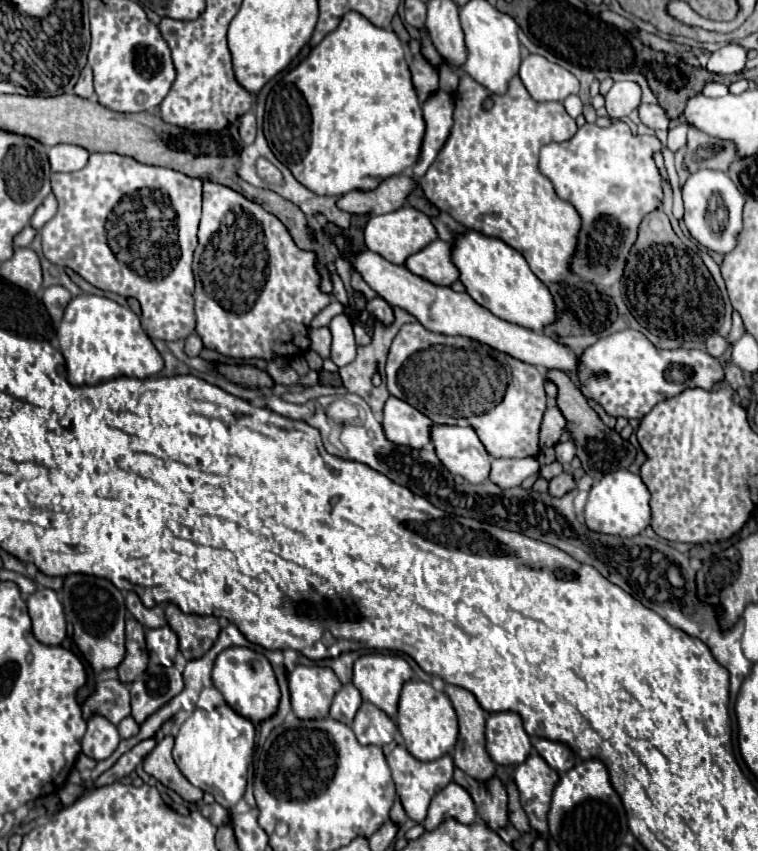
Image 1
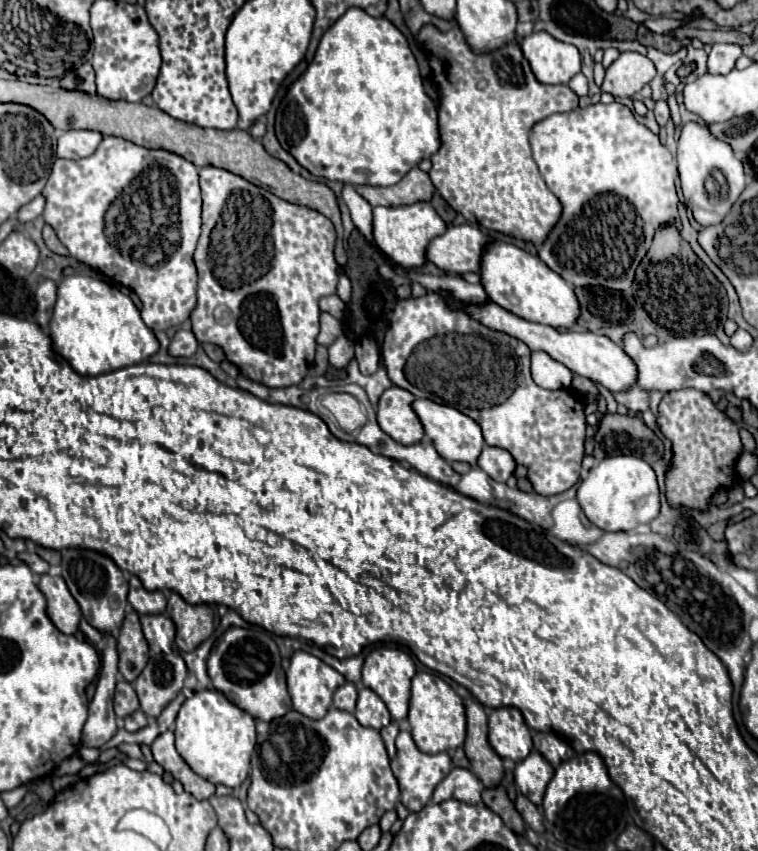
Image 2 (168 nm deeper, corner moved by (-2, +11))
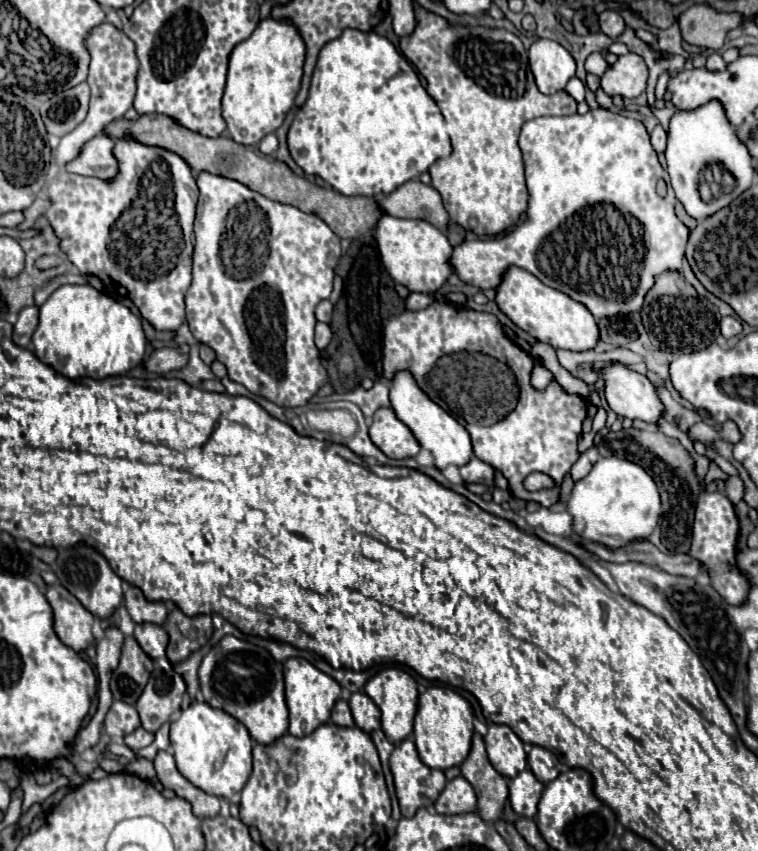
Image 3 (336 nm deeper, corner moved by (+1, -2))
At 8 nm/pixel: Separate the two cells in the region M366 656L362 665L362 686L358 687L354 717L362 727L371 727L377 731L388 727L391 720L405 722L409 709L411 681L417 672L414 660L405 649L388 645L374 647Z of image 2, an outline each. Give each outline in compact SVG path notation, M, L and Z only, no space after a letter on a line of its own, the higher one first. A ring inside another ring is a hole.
M388 645L374 647L366 656L362 665L362 686L379 695L389 708L392 720L398 723L405 722L409 709L411 681L417 672L414 660L405 649Z
M365 686L358 687L358 699L354 717L362 727L371 727L380 731L383 727L391 724L391 713L383 700L373 691Z

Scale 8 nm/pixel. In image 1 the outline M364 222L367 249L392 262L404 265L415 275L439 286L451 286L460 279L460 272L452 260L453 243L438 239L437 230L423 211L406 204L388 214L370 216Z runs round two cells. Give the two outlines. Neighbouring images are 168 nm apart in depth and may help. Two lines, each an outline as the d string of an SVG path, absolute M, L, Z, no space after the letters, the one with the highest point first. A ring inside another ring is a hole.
M408 204L395 210L395 212L367 217L366 221L369 222L367 224L364 222L363 228L364 243L367 249L379 254L392 264L405 265L409 256L417 254L425 246L438 239L437 230L435 230L430 217Z
M434 240L409 256L405 265L410 272L439 286L451 286L460 279L460 272L452 260L453 243Z

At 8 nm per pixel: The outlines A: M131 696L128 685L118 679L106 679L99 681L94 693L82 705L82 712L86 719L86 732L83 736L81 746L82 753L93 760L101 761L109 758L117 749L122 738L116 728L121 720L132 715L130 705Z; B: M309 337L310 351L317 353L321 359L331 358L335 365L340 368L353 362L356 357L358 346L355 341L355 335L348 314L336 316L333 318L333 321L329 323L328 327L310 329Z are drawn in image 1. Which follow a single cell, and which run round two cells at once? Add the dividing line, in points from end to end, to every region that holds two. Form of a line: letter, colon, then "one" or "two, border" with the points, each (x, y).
A: two, border (86, 719), (93, 713), (99, 713), (115, 725)
B: two, border (328, 327), (327, 329), (331, 335), (330, 357)

